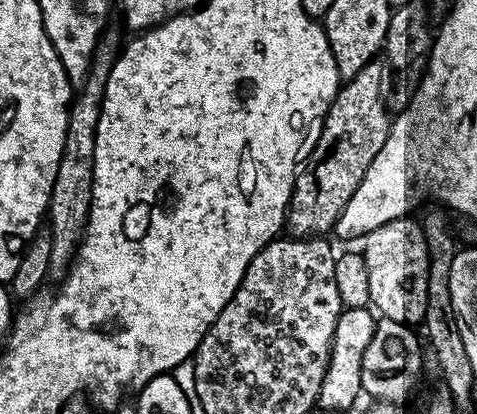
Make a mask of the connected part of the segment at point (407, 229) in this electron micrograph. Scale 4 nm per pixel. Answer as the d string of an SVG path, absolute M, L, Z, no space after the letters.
M413 216L392 219L364 239L360 252L364 263L368 263L368 295L370 305L381 316L396 319L418 327L425 322L428 307L428 247L421 224Z

